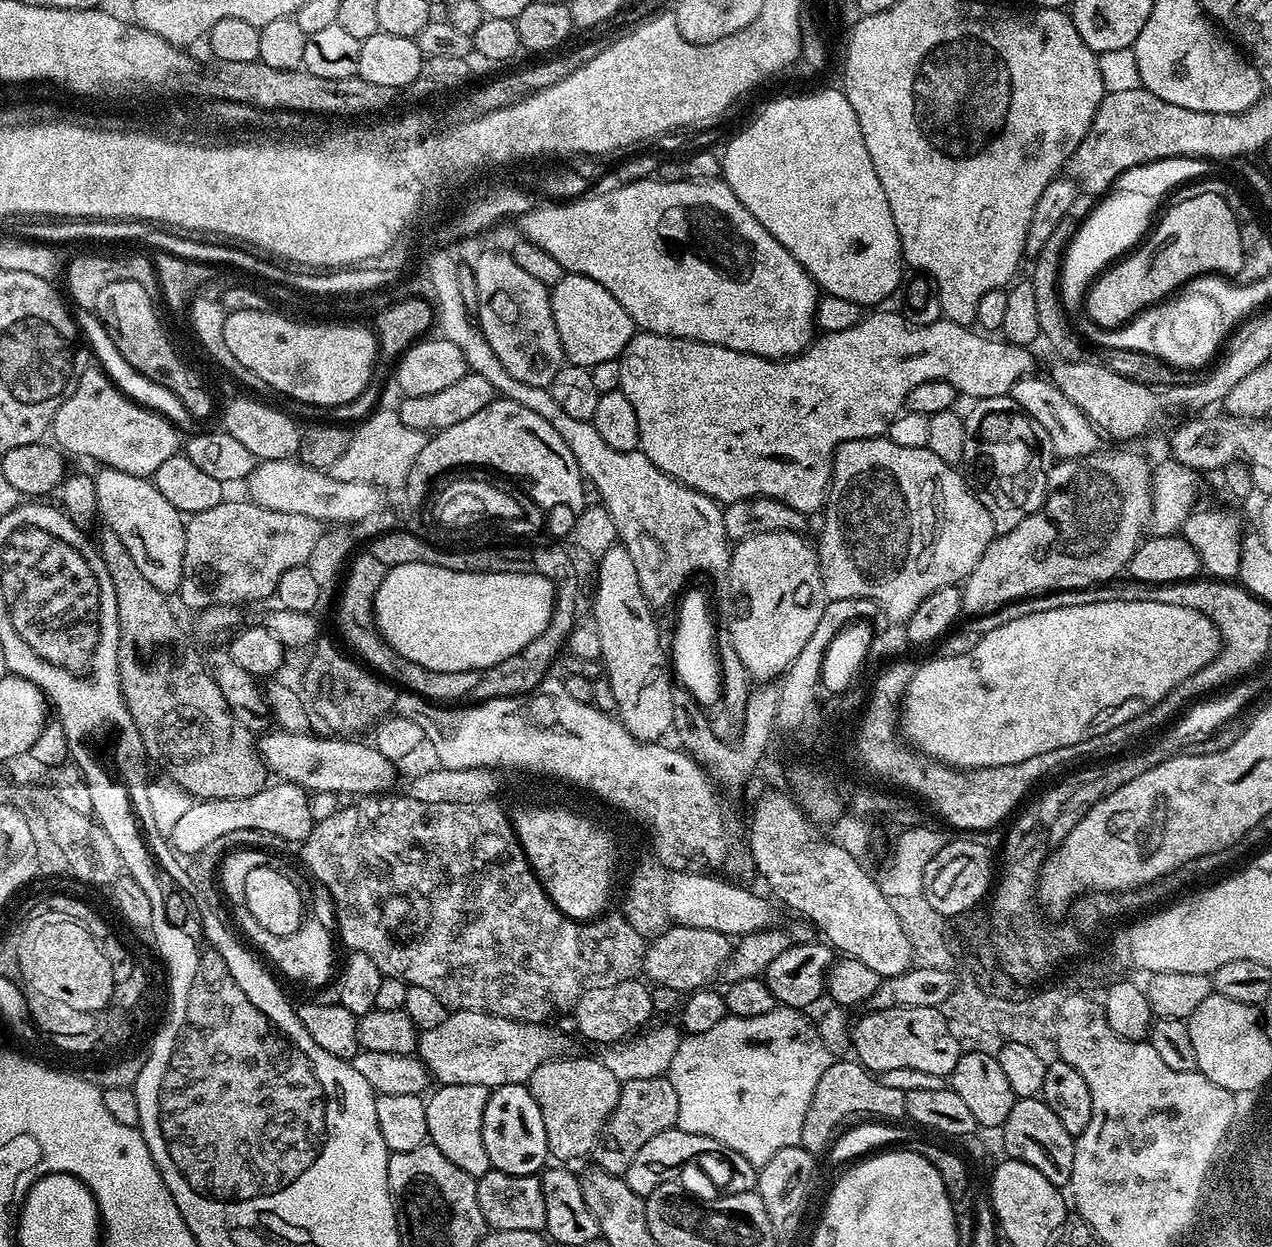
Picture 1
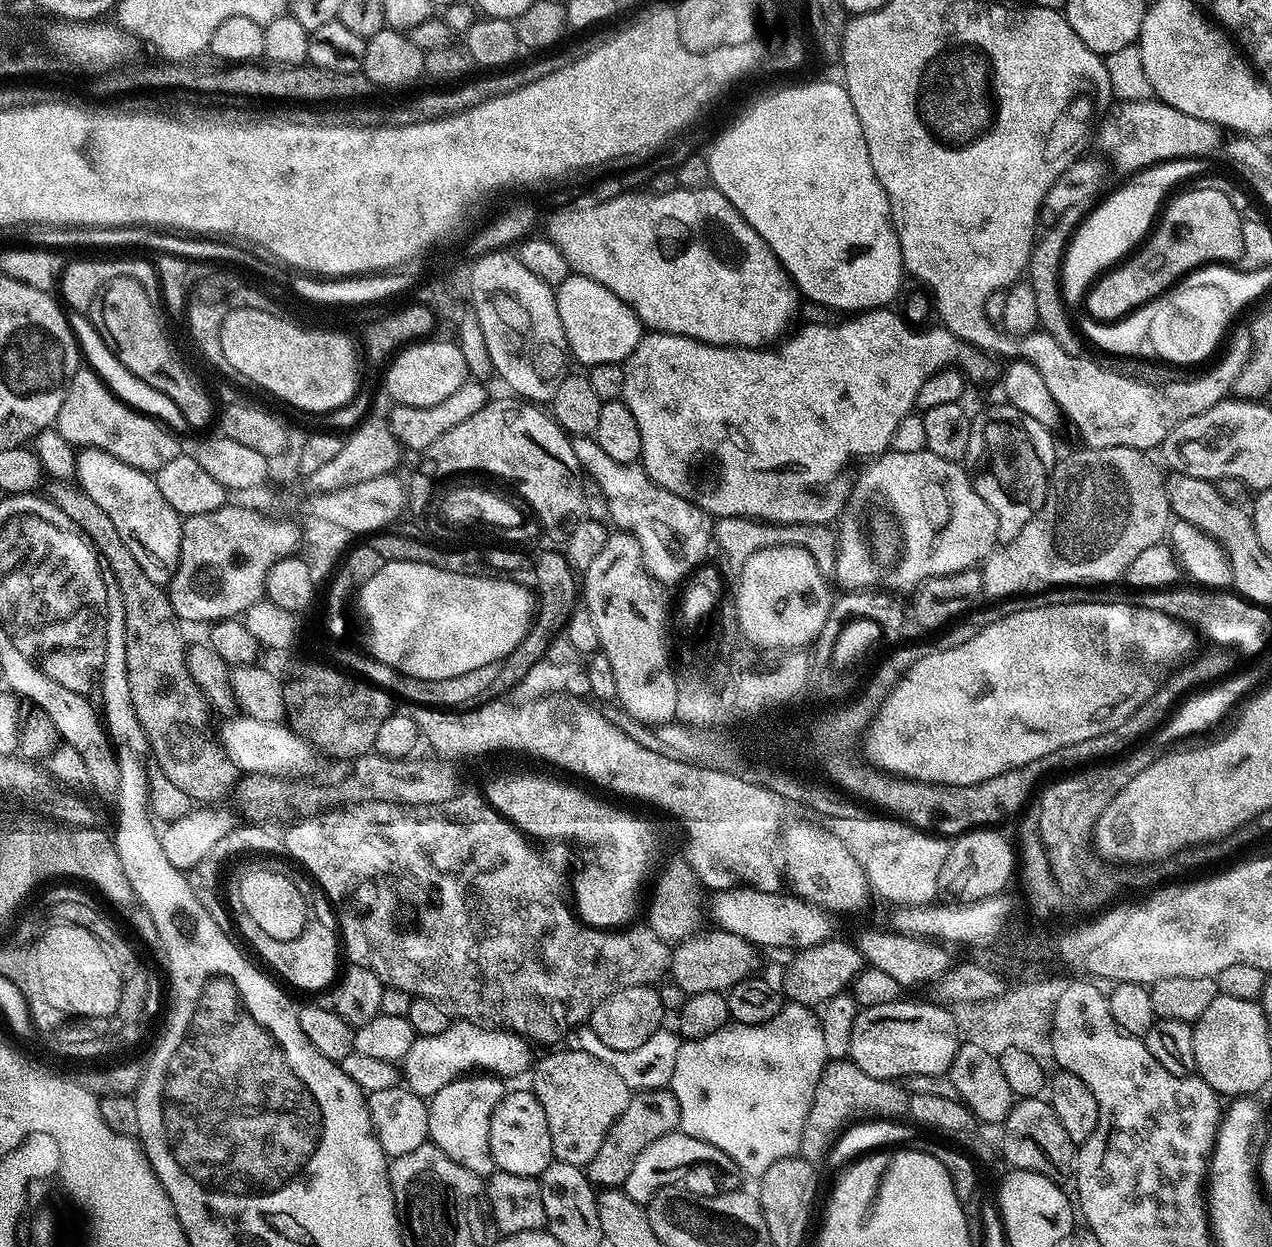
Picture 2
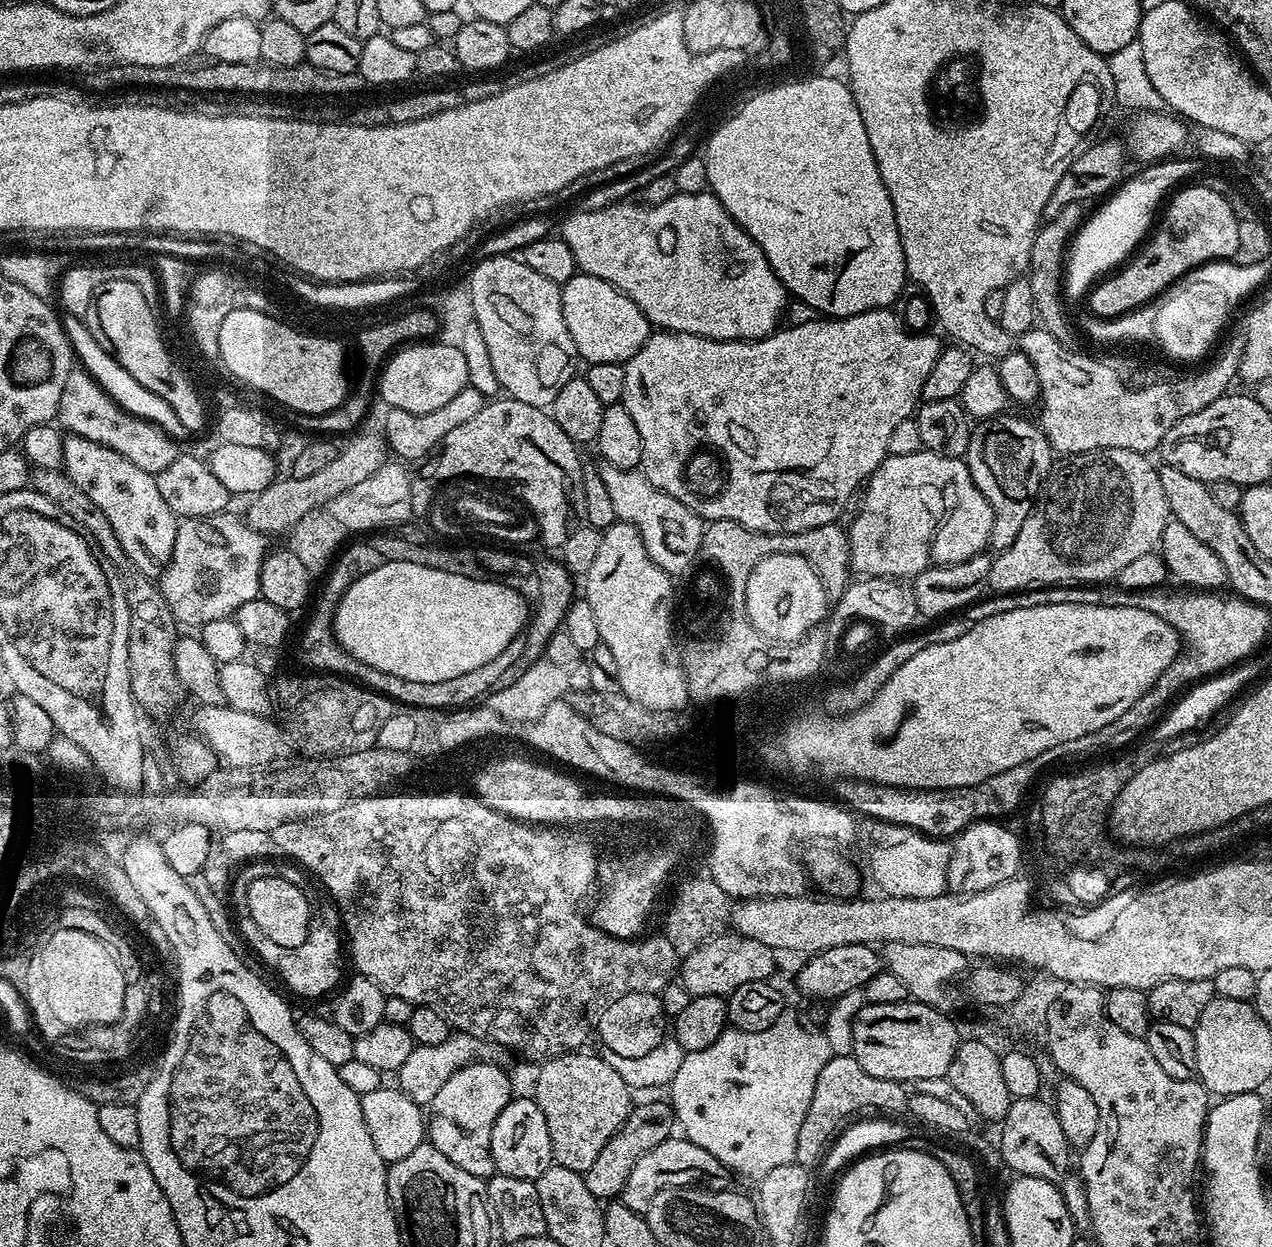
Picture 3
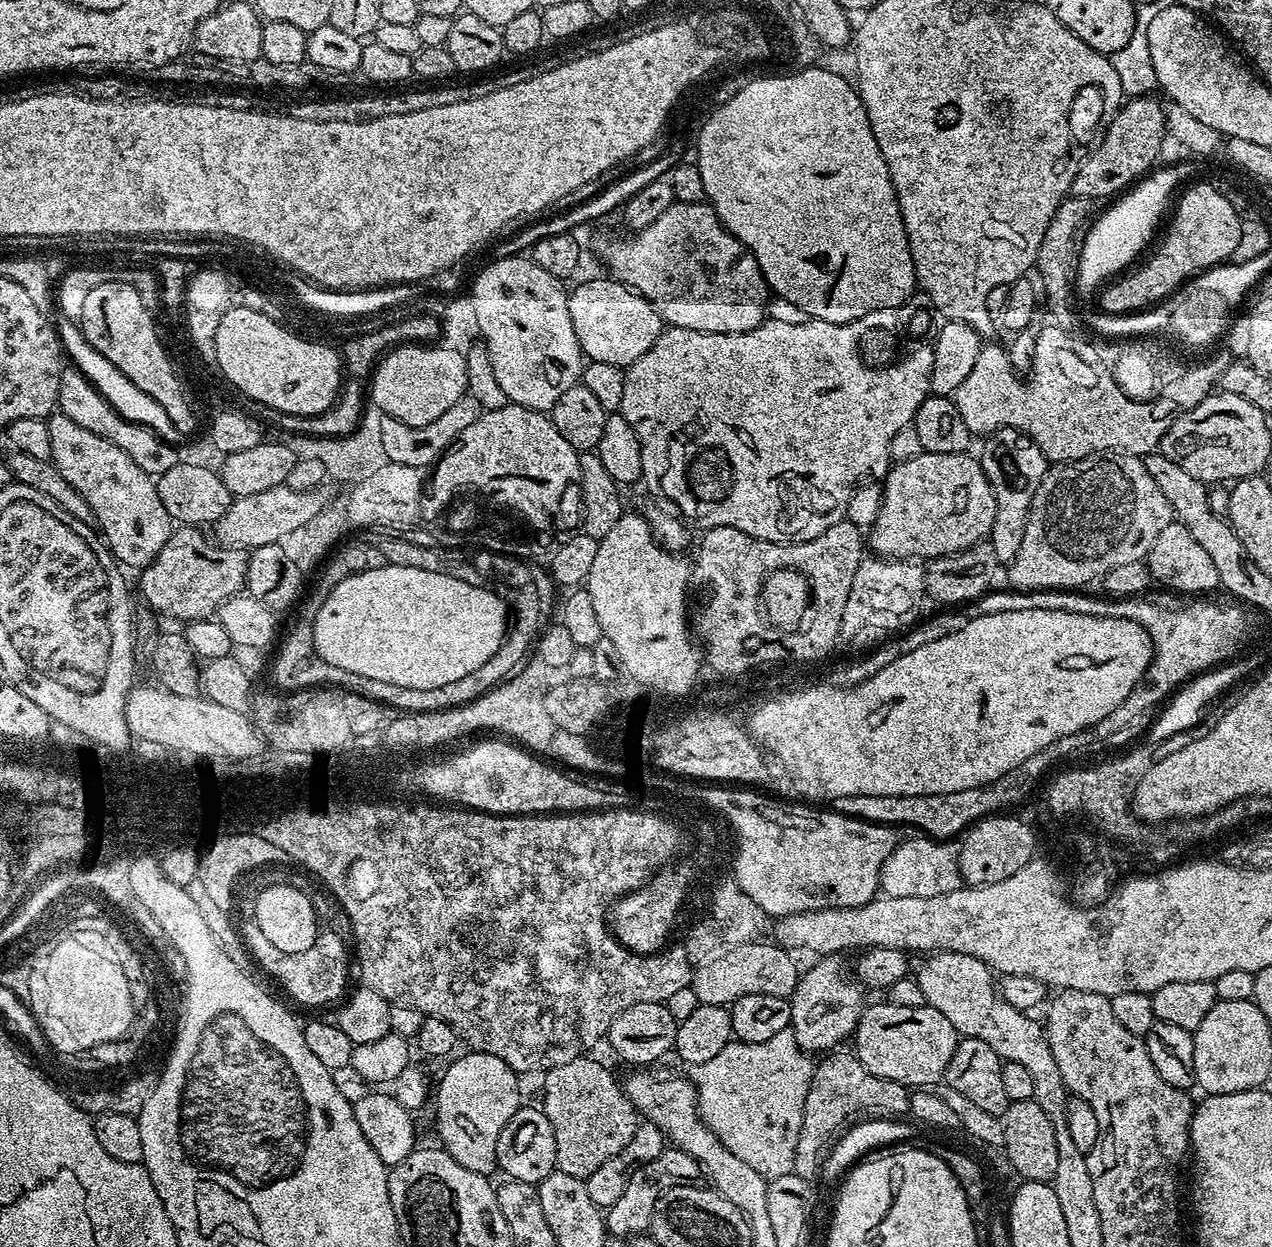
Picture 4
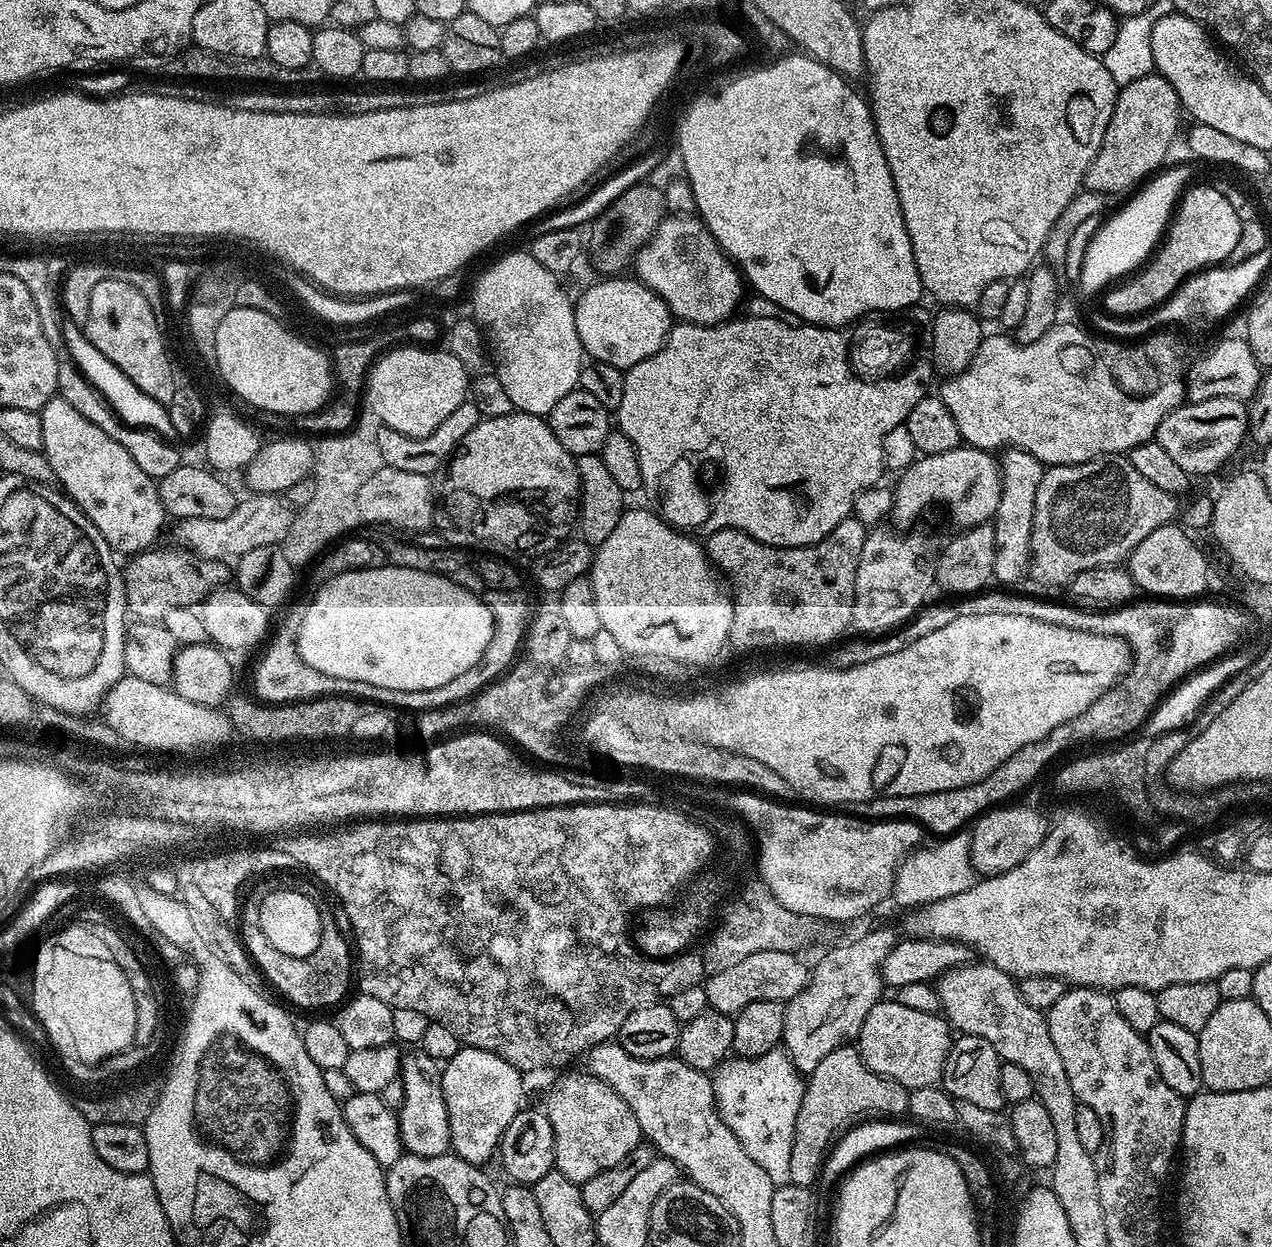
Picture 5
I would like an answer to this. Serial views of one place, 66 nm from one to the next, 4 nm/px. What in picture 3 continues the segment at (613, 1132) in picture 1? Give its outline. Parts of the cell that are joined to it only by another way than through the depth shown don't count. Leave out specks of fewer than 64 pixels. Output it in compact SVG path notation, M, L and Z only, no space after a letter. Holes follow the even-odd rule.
M652 1100L649 1104L637 1103L631 1114L626 1118L626 1122L619 1130L612 1135L610 1142L598 1154L594 1166L583 1173L584 1181L590 1194L594 1194L601 1202L612 1202L623 1193L626 1186L626 1178L630 1178L630 1170L634 1170L638 1158L644 1154L650 1154L656 1146L666 1142L673 1135L674 1113L671 1103L660 1100Z

